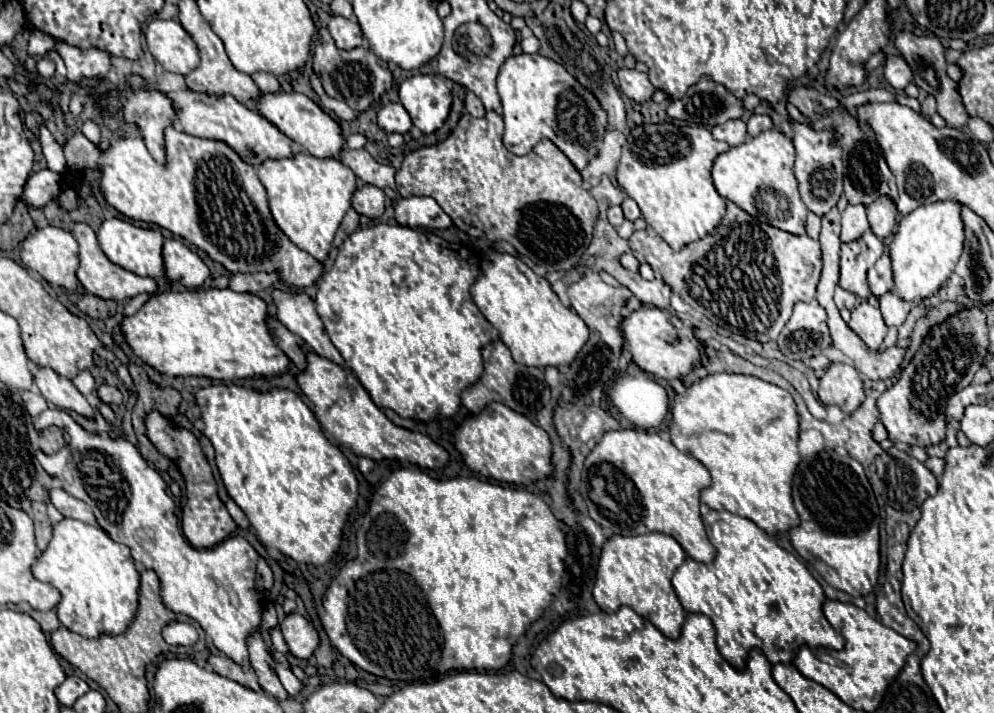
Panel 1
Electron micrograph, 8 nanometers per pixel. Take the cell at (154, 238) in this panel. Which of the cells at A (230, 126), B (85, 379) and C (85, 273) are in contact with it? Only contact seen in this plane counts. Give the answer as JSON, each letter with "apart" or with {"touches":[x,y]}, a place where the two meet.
{"A":"apart","B":"apart","C":{"touches":[120,265]}}

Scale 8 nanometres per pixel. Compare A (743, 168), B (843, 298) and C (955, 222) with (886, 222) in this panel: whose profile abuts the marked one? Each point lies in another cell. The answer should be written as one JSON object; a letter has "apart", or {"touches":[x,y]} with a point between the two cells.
{"A":"apart","B":"apart","C":{"touches":[894,230]}}

